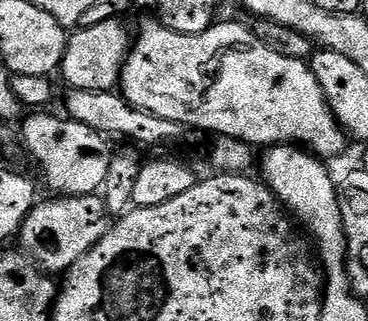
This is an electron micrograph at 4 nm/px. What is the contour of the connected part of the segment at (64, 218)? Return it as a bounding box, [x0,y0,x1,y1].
[19,195,111,275]

